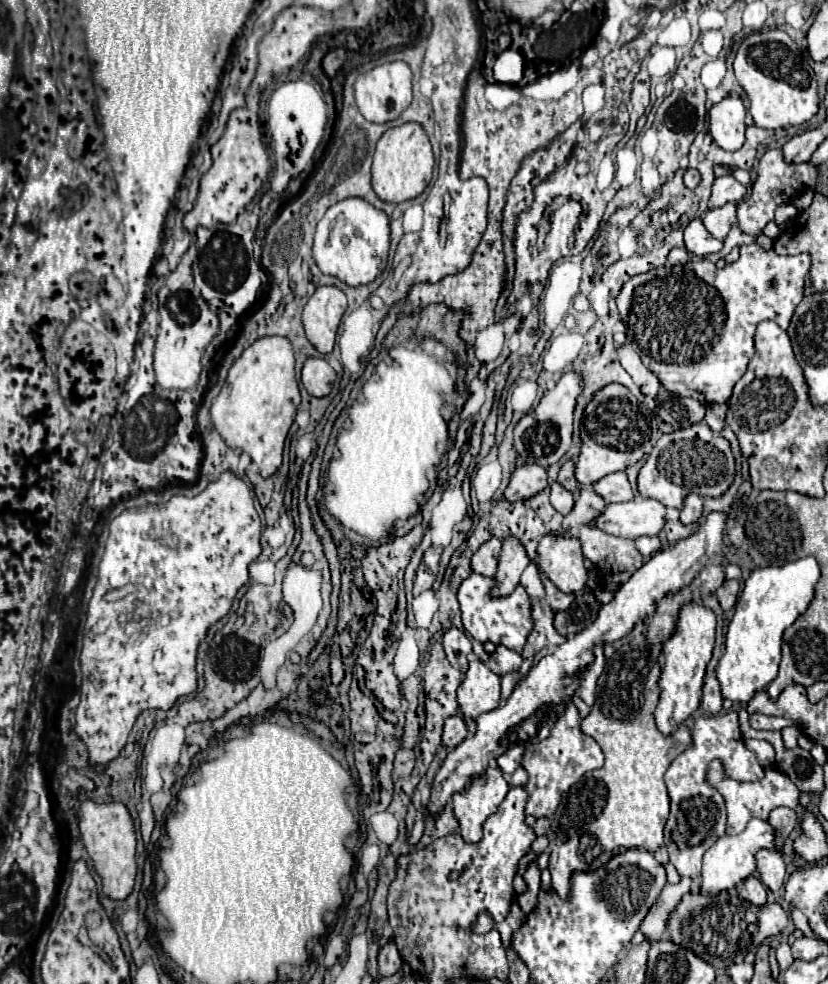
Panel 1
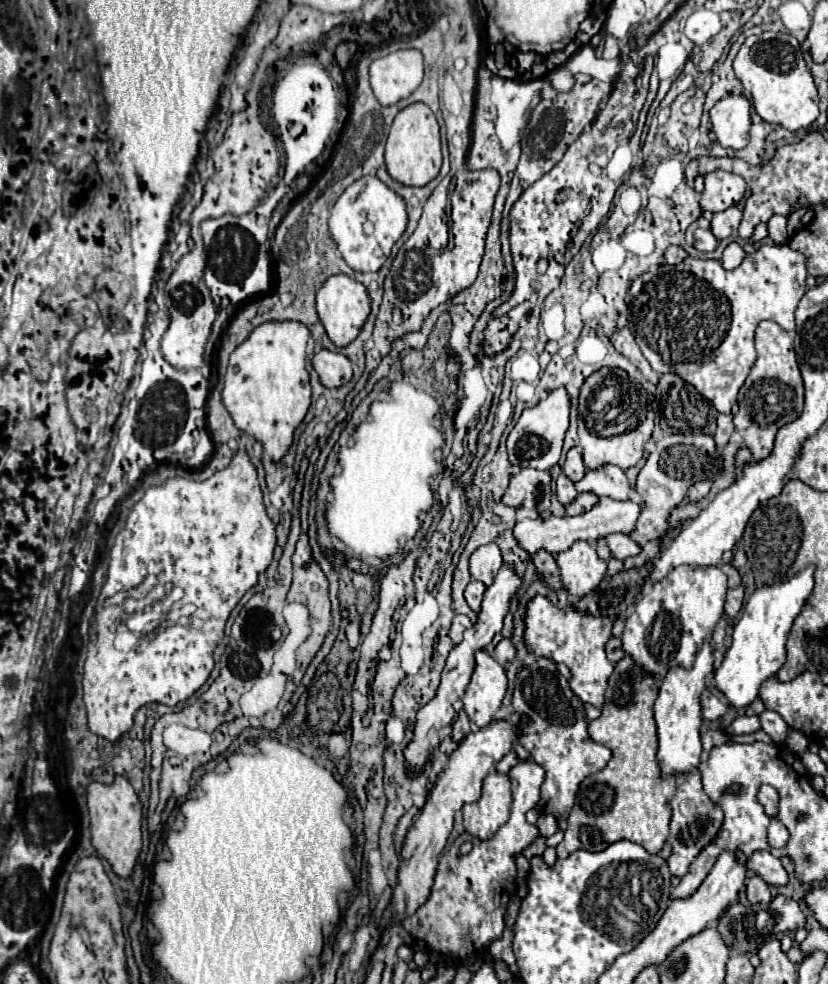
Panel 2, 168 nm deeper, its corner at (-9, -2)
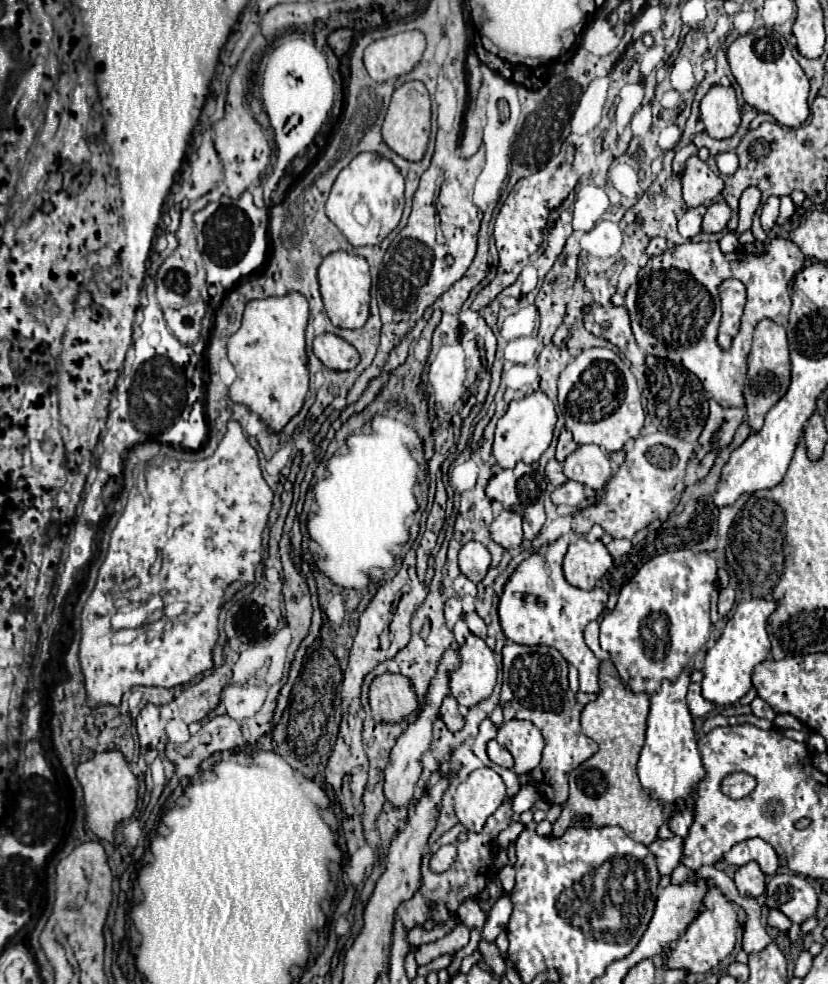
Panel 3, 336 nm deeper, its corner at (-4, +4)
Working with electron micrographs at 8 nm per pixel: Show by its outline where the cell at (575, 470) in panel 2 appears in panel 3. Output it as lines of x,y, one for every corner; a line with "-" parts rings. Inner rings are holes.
563,428
561,434
559,434
559,442
557,442
557,454
555,454
555,458
557,458
559,462
563,462
575,448
577,448
577,442
573,440
571,432
569,432
567,428

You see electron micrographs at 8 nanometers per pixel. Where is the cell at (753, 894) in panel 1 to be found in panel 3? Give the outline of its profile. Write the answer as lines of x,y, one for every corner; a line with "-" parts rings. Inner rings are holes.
749,862
741,868
737,868
733,880
735,880
735,886
741,896
757,898
765,892
765,874
761,872
757,862

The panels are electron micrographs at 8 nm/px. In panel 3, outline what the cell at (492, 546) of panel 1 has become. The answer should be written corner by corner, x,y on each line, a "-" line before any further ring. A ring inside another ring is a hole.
467,542
459,550
459,568
461,574
471,582
481,582
491,566
491,554
481,542

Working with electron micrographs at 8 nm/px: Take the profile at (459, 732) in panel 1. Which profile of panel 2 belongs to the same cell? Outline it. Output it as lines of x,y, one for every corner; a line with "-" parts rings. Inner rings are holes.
460,710
458,712
458,718
452,724
452,740
454,742
462,742
468,734
470,734
470,720
468,720
466,712

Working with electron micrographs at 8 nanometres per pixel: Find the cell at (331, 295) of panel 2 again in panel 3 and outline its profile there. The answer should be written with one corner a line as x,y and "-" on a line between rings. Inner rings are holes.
345,250
331,252
323,258
319,266
319,286
325,302
325,310
331,322
339,328
361,328
369,318
369,264
363,256
349,254

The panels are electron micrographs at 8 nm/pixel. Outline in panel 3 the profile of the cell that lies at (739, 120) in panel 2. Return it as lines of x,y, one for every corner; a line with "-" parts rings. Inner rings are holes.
711,86
711,90
701,100
701,120
705,124
705,132
711,138
723,140
733,136
737,124
741,122
735,90
725,86

